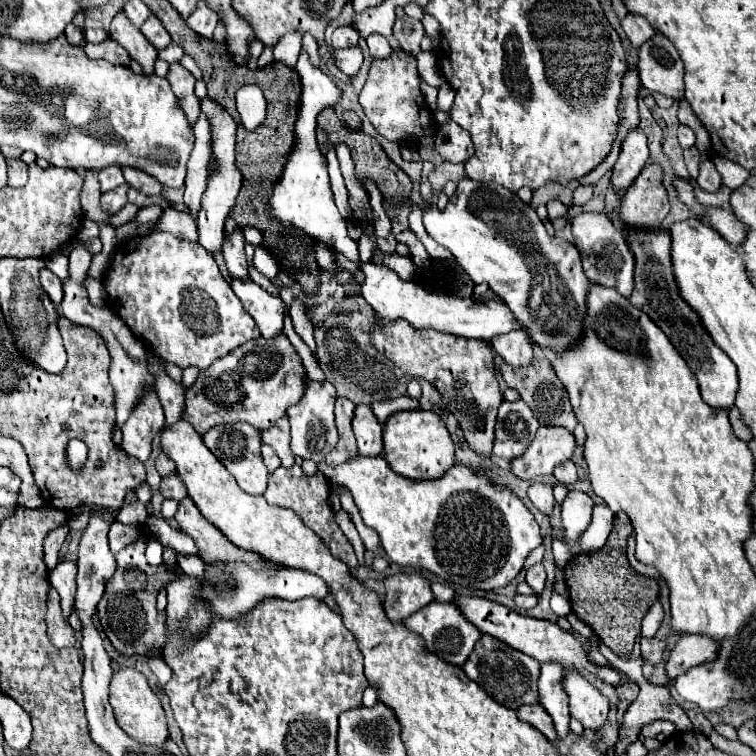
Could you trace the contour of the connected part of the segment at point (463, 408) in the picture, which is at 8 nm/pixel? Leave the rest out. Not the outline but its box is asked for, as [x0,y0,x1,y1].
[371,321,503,457]

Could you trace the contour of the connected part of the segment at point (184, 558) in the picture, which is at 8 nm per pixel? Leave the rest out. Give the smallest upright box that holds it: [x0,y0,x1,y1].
[177,555,205,577]

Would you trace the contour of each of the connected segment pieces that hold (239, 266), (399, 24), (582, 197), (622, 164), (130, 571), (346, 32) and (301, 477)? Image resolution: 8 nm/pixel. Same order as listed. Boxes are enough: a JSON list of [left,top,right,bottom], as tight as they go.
[[223,227,247,279],[393,15,425,55],[573,185,593,205],[611,127,649,191],[97,535,181,655],[333,25,359,49],[265,465,357,569]]

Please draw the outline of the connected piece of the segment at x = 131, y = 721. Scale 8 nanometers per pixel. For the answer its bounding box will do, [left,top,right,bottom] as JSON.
[109,667,167,745]

